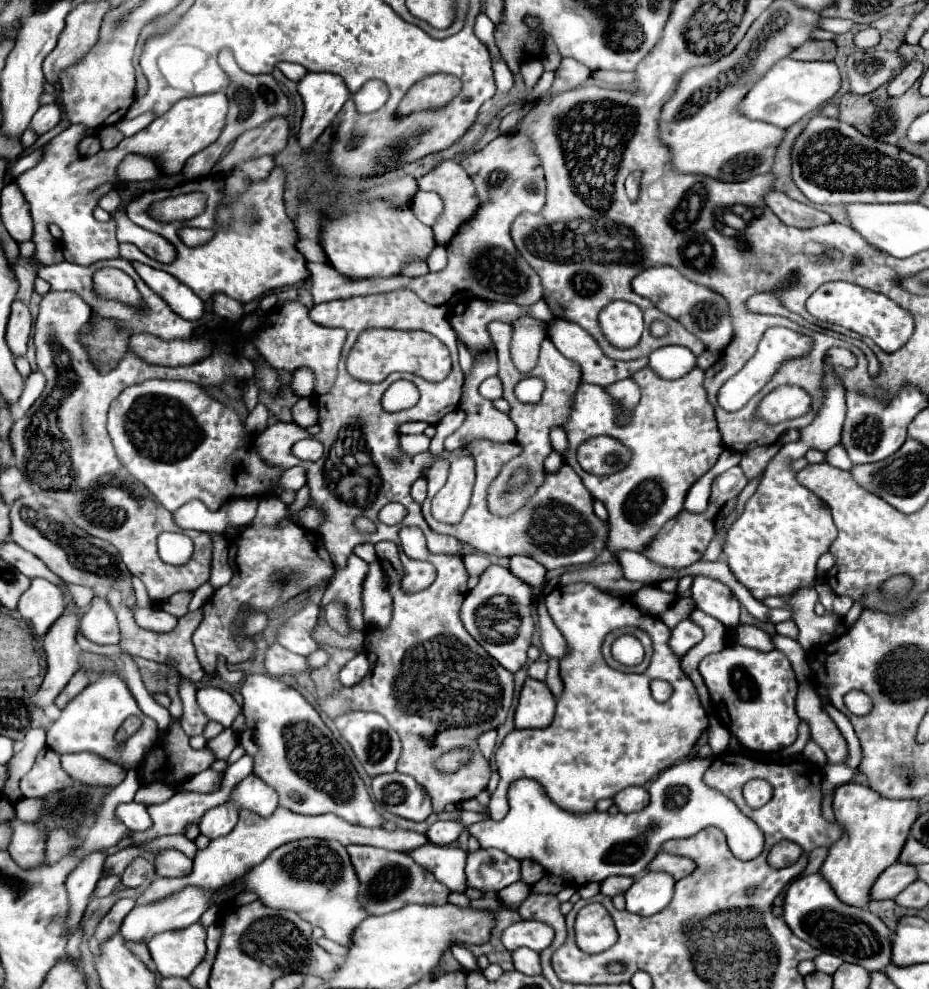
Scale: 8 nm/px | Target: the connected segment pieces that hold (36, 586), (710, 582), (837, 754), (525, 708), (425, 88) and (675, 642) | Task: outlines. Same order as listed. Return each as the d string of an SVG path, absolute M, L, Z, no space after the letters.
M31 578L31 586L21 594L17 604L17 612L31 624L37 636L43 636L63 610L65 598L61 588L43 578Z
M701 574L693 576L691 598L695 600L697 608L721 620L727 628L735 628L739 624L741 604L729 590L729 586L725 586L723 582Z
M811 682L801 684L797 694L797 716L811 728L813 740L825 750L827 764L843 764L847 760L847 742L829 714L823 710Z
M527 678L515 710L515 728L547 728L555 716L555 696L545 682Z
M433 74L417 82L397 106L397 116L409 116L421 110L445 108L461 92L461 82L455 76Z
M689 618L679 622L673 630L671 630L671 638L669 638L669 648L681 658L685 656L695 644L699 644L703 640L703 630L699 630L699 626L691 624Z

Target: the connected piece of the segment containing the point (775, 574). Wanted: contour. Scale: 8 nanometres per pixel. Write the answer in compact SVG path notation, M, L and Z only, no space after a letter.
M827 374L825 376L825 392L827 392L825 402L823 402L817 418L813 420L813 424L809 424L801 430L801 438L797 442L789 442L789 444L781 446L777 456L769 462L767 470L763 472L763 478L761 478L755 494L749 498L745 512L731 526L731 530L727 534L727 542L725 542L727 564L729 564L731 572L735 574L735 578L759 602L767 596L791 596L801 588L815 586L815 564L817 564L819 556L825 554L829 550L831 542L837 538L837 530L835 530L829 508L821 500L817 500L815 494L797 482L797 472L791 468L791 462L805 456L805 452L809 448L817 448L817 450L827 452L829 448L833 448L841 440L841 428L843 428L843 420L845 420L845 412L847 412L845 388L841 386L841 382L833 374Z

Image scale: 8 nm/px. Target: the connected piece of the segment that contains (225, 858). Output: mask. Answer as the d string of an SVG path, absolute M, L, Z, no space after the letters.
M277 808L271 816L263 818L251 810L239 810L239 824L235 826L235 830L223 838L211 840L209 848L199 850L195 860L193 860L193 872L183 876L183 878L157 878L155 882L151 882L151 886L147 886L145 894L139 898L139 902L153 902L159 900L167 894L173 894L175 890L181 890L183 886L203 886L203 888L219 888L223 884L233 882L235 878L239 878L243 874L243 870L249 870L255 864L261 864L275 848L293 842L293 840L301 840L301 838L323 838L323 840L337 840L343 846L349 844L367 844L367 846L377 846L377 848L385 848L385 850L397 850L397 852L407 852L407 850L415 850L423 844L427 844L427 836L411 832L411 830L371 830L371 828L363 828L363 826L355 826L345 822L343 818L335 816L335 814L321 814L321 816L303 816L303 814L295 814L287 808Z

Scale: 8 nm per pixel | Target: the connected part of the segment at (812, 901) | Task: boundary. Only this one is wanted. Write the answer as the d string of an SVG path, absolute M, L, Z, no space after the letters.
M809 874L799 876L789 884L785 906L783 906L783 918L793 930L795 936L809 942L821 952L831 952L843 962L859 964L865 970L883 970L887 962L891 960L891 944L889 944L889 930L867 908L855 908L843 904L831 886L821 878L821 874Z

